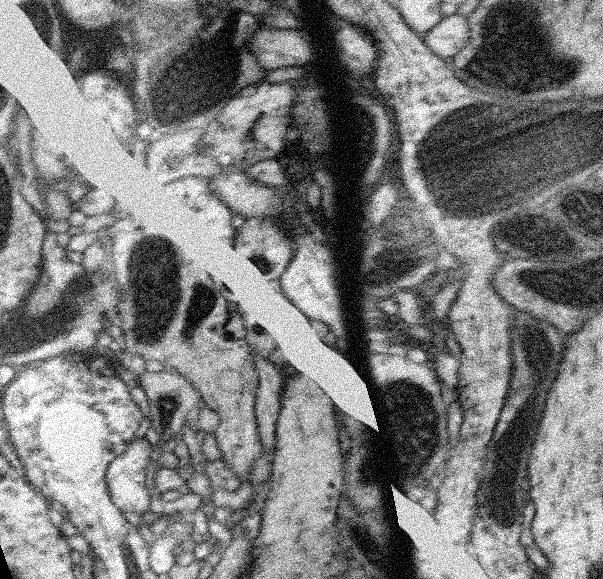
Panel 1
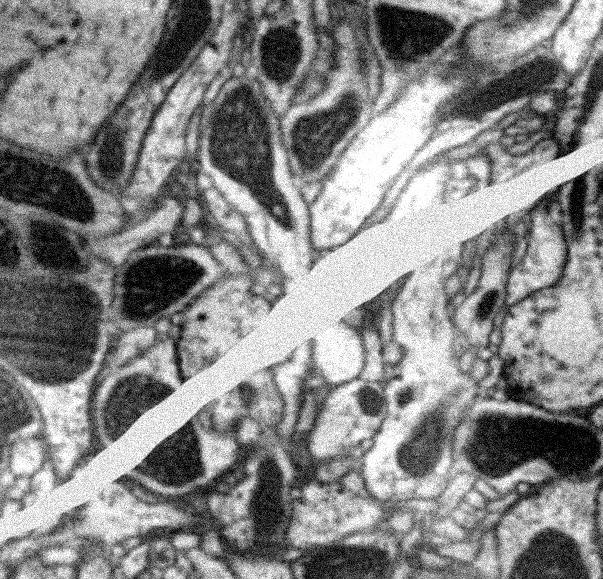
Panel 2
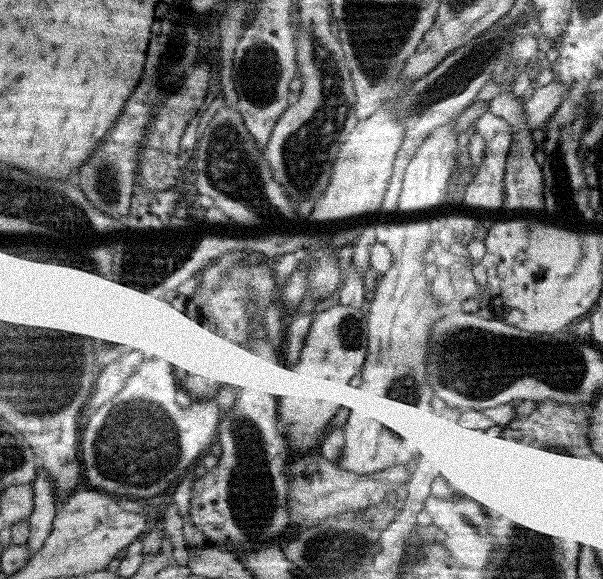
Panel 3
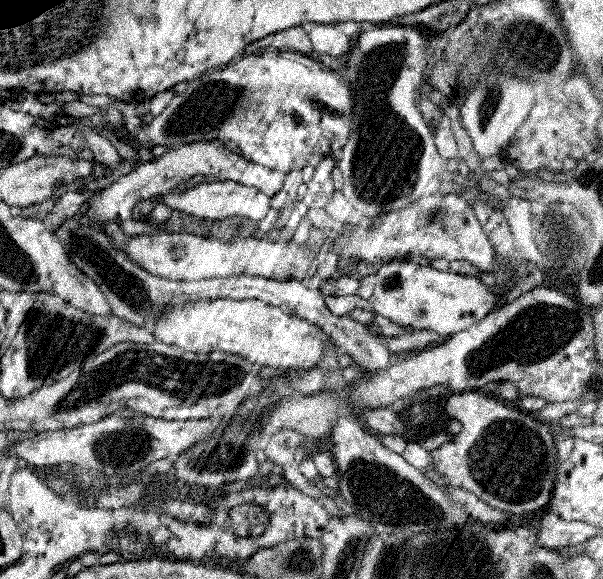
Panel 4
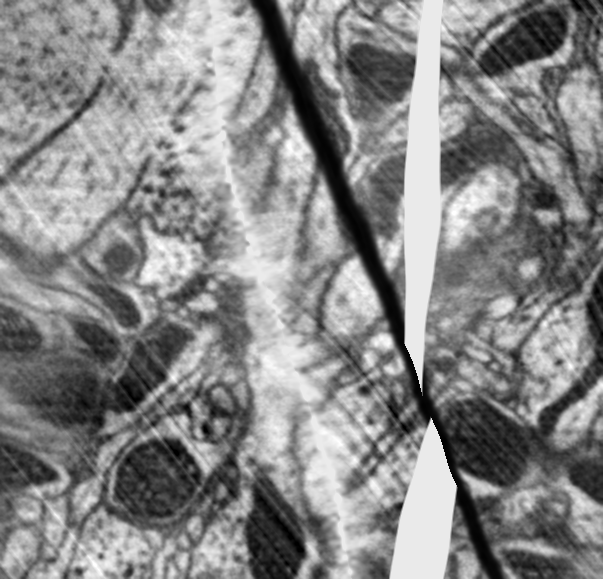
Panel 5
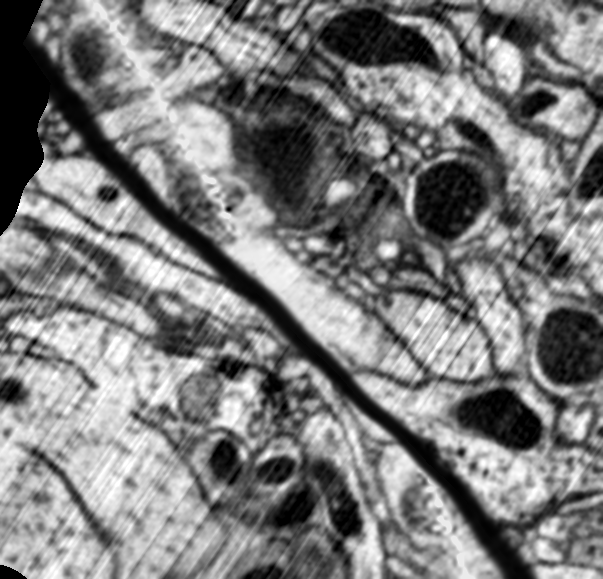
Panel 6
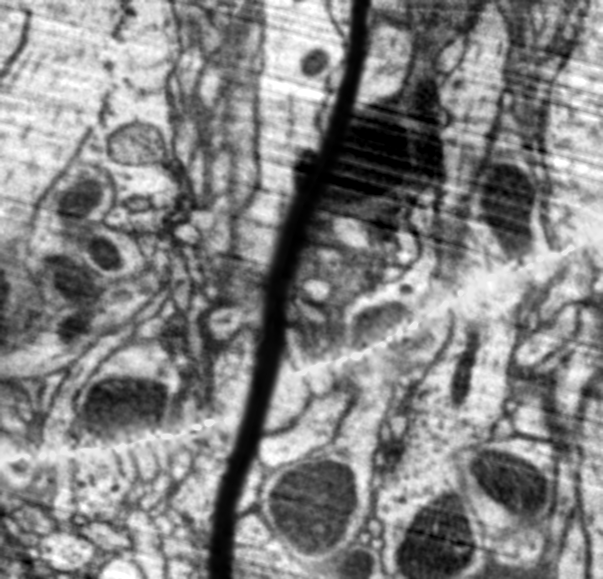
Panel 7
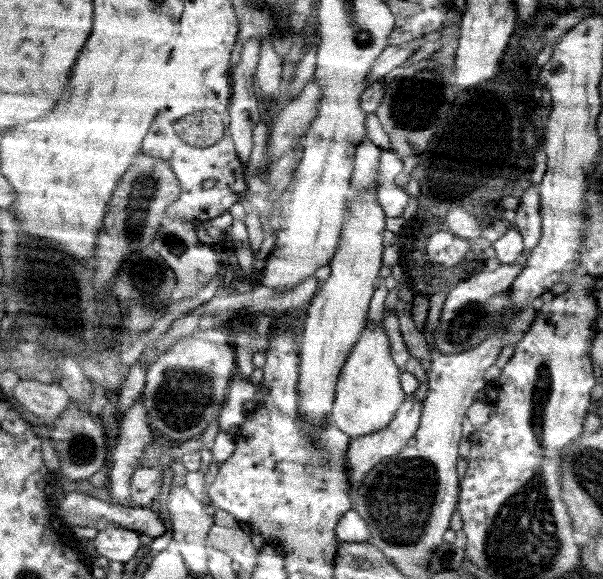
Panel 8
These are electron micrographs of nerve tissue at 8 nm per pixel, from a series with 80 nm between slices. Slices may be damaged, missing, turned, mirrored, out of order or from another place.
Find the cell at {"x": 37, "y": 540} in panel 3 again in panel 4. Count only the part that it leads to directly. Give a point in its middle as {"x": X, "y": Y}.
{"x": 555, "y": 532}

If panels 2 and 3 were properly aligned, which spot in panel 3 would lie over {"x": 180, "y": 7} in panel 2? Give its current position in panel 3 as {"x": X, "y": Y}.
{"x": 161, "y": 24}

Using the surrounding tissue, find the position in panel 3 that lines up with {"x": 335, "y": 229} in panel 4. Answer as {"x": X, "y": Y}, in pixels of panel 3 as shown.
{"x": 419, "y": 283}

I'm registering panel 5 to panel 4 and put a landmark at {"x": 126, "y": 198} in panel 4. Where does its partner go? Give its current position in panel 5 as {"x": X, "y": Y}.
{"x": 559, "y": 185}

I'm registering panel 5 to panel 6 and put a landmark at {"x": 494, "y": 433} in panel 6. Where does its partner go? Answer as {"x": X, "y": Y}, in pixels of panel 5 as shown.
{"x": 263, "y": 552}

